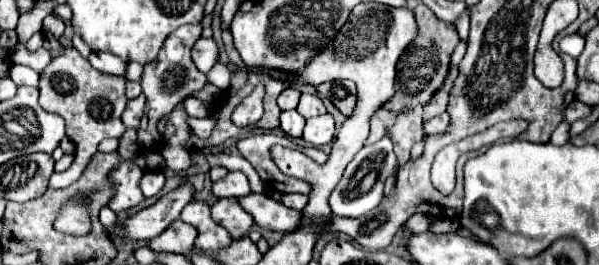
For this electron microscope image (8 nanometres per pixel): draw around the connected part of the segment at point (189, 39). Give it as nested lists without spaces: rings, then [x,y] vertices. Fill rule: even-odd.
[[[184,25],[180,29],[176,29],[176,33],[170,33],[168,39],[164,41],[156,61],[144,65],[144,73],[142,73],[142,79],[140,79],[140,85],[142,85],[142,93],[146,95],[146,101],[148,101],[148,129],[146,131],[138,131],[138,141],[142,145],[142,149],[152,149],[158,141],[160,141],[160,133],[158,133],[158,121],[168,115],[176,103],[180,103],[182,99],[186,99],[190,93],[202,89],[206,85],[206,75],[200,73],[192,59],[190,59],[190,51],[192,51],[192,45],[196,43],[196,39],[200,37],[200,31],[202,31],[202,25]]]

